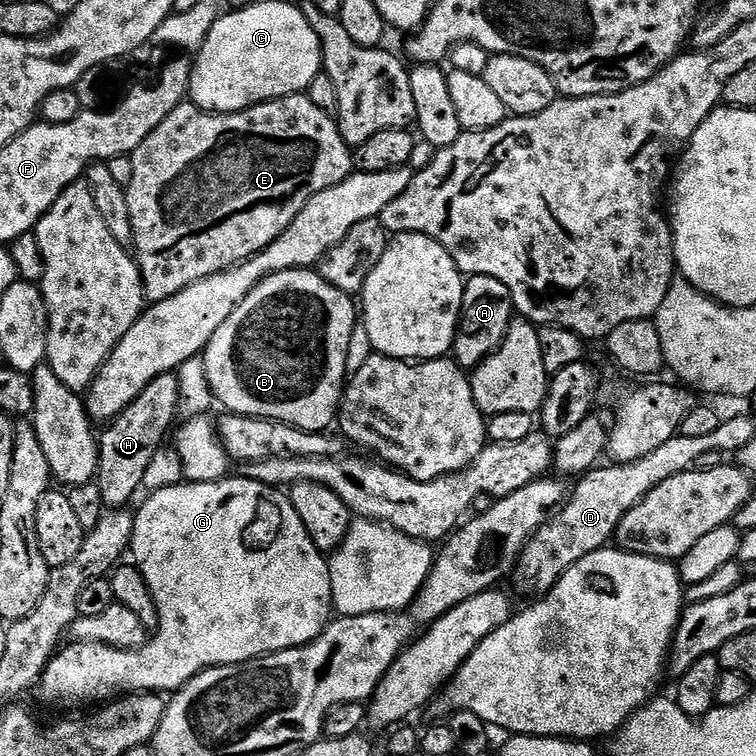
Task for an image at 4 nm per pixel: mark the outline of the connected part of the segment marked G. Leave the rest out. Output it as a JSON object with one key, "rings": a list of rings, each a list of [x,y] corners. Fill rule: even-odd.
{"rings":[[[239,474],[229,475],[223,480],[211,480],[201,484],[185,482],[175,484],[151,493],[149,500],[135,513],[136,521],[132,531],[130,552],[133,552],[134,563],[146,578],[150,590],[154,594],[156,609],[160,612],[160,626],[155,629],[156,636],[149,639],[140,648],[111,648],[108,644],[86,644],[72,642],[61,647],[53,656],[52,661],[44,668],[38,681],[40,696],[52,708],[84,708],[87,704],[99,705],[101,702],[111,702],[125,694],[175,694],[186,682],[190,682],[199,672],[207,668],[217,668],[223,664],[241,664],[247,660],[257,660],[269,652],[281,652],[287,648],[297,648],[310,643],[324,632],[324,628],[333,619],[334,605],[332,603],[332,575],[328,569],[325,553],[314,546],[310,534],[306,534],[306,526],[302,526],[302,518],[288,501],[287,495],[281,489],[271,488],[262,482],[254,482]]]}

